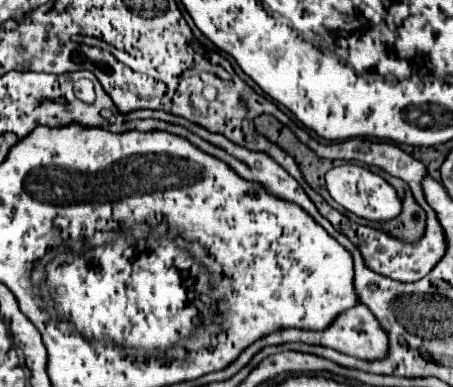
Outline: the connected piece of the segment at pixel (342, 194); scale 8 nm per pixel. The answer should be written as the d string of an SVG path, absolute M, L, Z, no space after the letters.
M342 164L342 166L334 166L328 174L326 174L326 186L330 196L348 212L364 218L364 220L372 220L372 222L388 222L400 216L402 212L402 198L398 196L396 188L390 186L382 176L370 172L364 166L358 164Z

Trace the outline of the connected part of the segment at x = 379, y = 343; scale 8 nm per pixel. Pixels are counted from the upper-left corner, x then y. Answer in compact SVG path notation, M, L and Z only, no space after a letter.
M360 304L340 314L338 320L328 330L324 330L324 346L356 356L360 360L380 360L388 356L388 334L384 334L384 328L380 328L380 322L372 316L372 312Z

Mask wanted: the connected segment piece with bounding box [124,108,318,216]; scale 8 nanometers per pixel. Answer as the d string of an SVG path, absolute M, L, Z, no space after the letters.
M134 110L134 112L128 112L126 116L124 116L124 120L134 120L134 118L158 118L158 120L166 120L166 122L172 122L172 124L180 124L180 126L186 126L188 130L194 130L194 134L198 134L198 136L202 136L204 140L208 140L208 142L212 142L212 144L216 144L216 146L220 146L220 148L224 148L224 150L228 150L230 154L234 154L234 156L238 156L240 158L240 168L242 168L242 178L246 178L246 180L258 180L258 170L260 170L260 182L262 184L266 184L274 194L278 194L278 196L282 196L282 198L286 198L286 200L292 200L292 202L296 202L296 204L300 204L306 212L310 212L312 216L316 216L316 212L318 212L318 208L312 204L312 200L308 198L308 194L304 192L304 188L302 186L298 186L298 182L284 170L284 168L280 168L280 164L276 164L276 160L272 160L266 152L252 152L252 150L248 150L248 148L242 147L234 142L230 142L228 138L224 138L222 134L214 134L214 132L208 132L206 128L200 128L198 124L192 124L190 120L184 120L182 116L174 116L174 114L168 114L168 112L164 112L162 110Z

